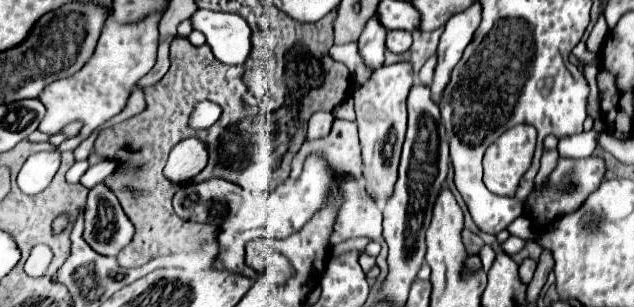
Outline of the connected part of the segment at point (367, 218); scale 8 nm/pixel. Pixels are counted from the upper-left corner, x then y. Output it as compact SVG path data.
M347 180L341 188L347 192L347 196L343 206L339 208L339 216L331 236L331 246L359 236L381 242L381 210L377 208L375 200L367 196L365 188L357 180Z

